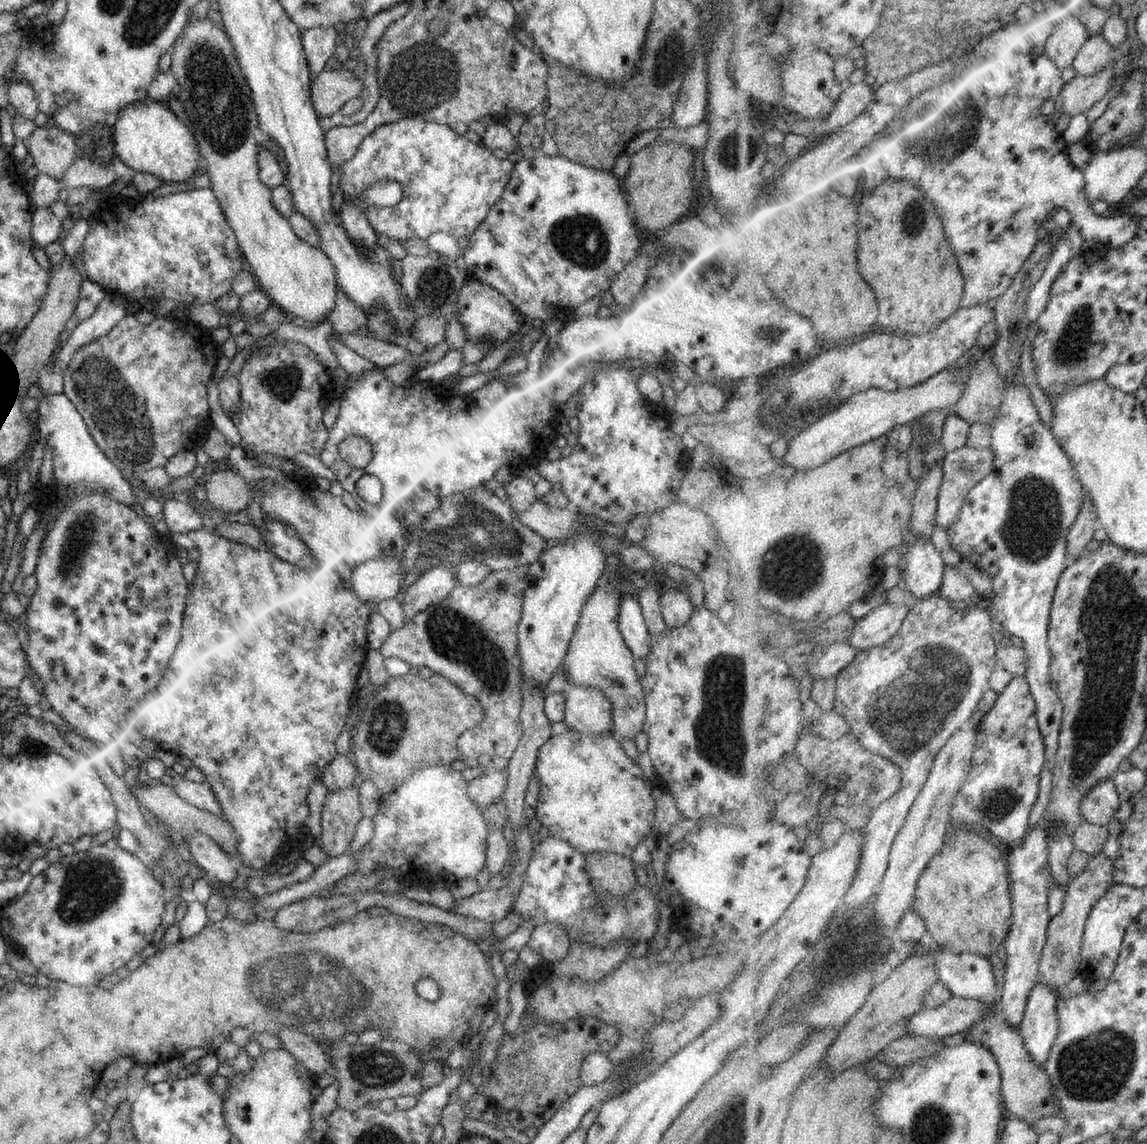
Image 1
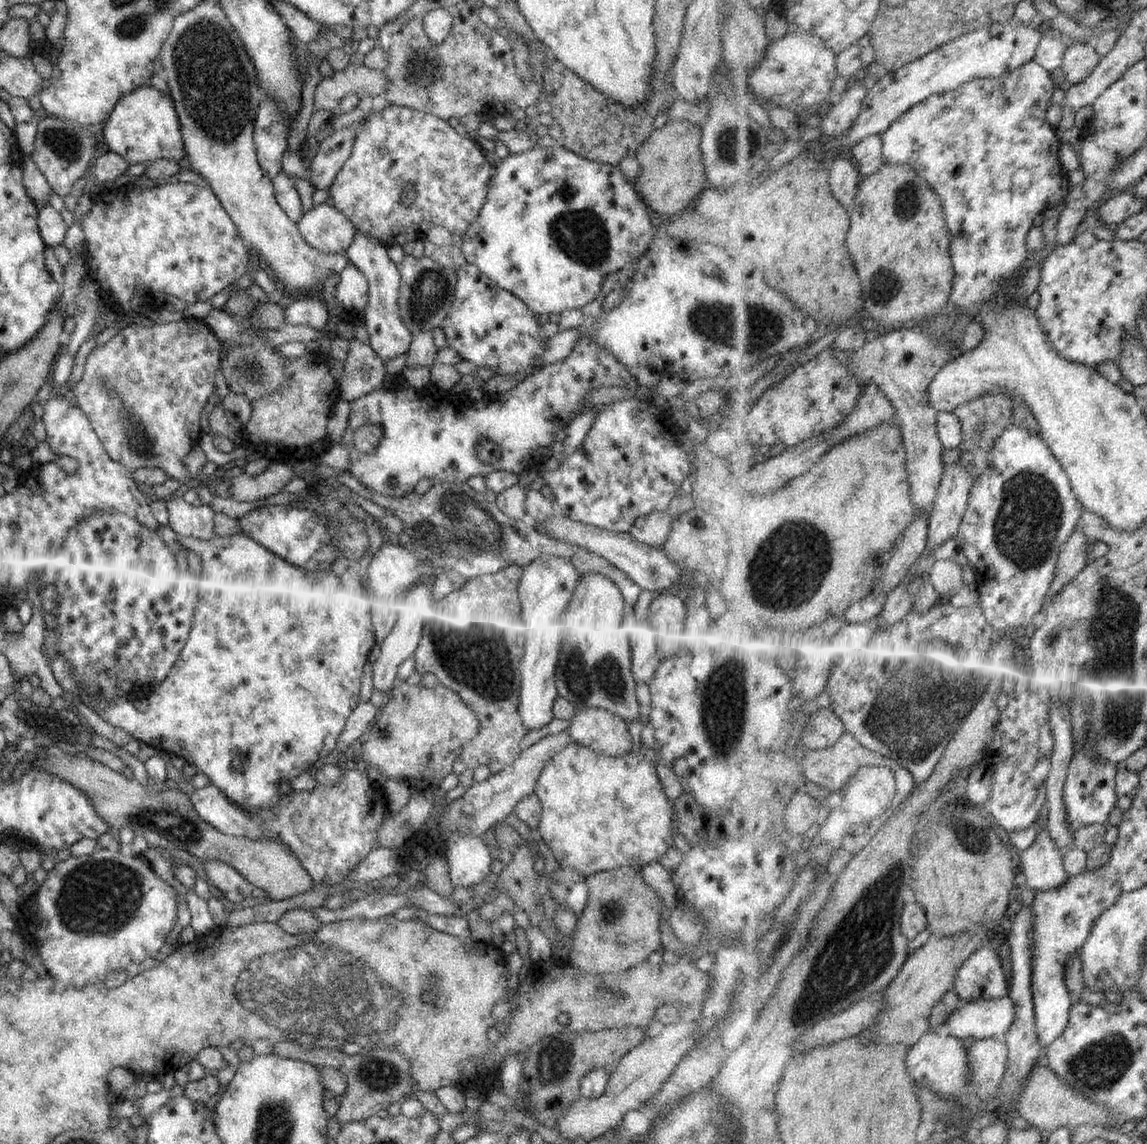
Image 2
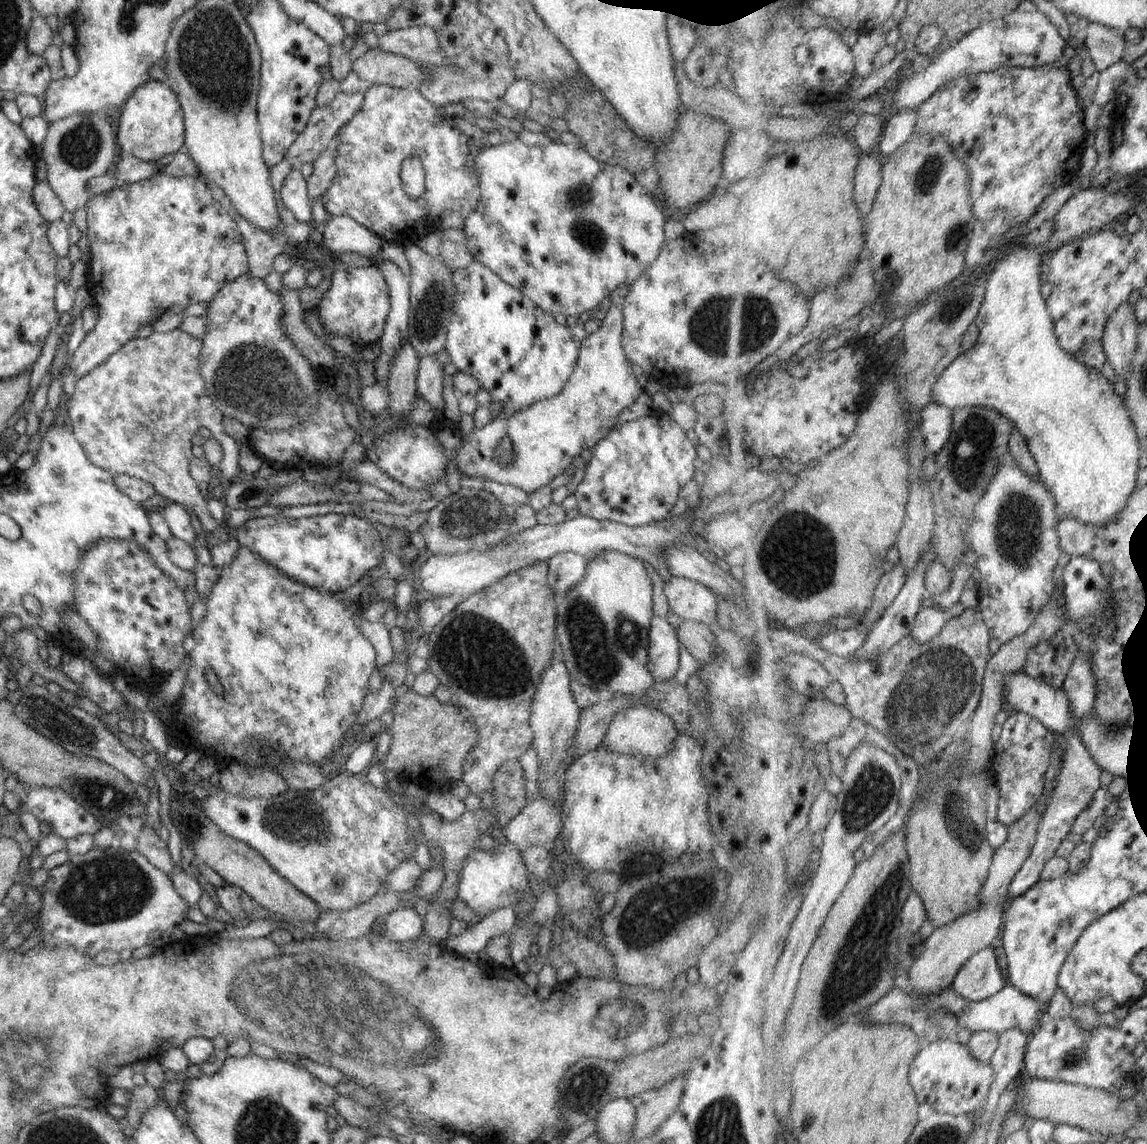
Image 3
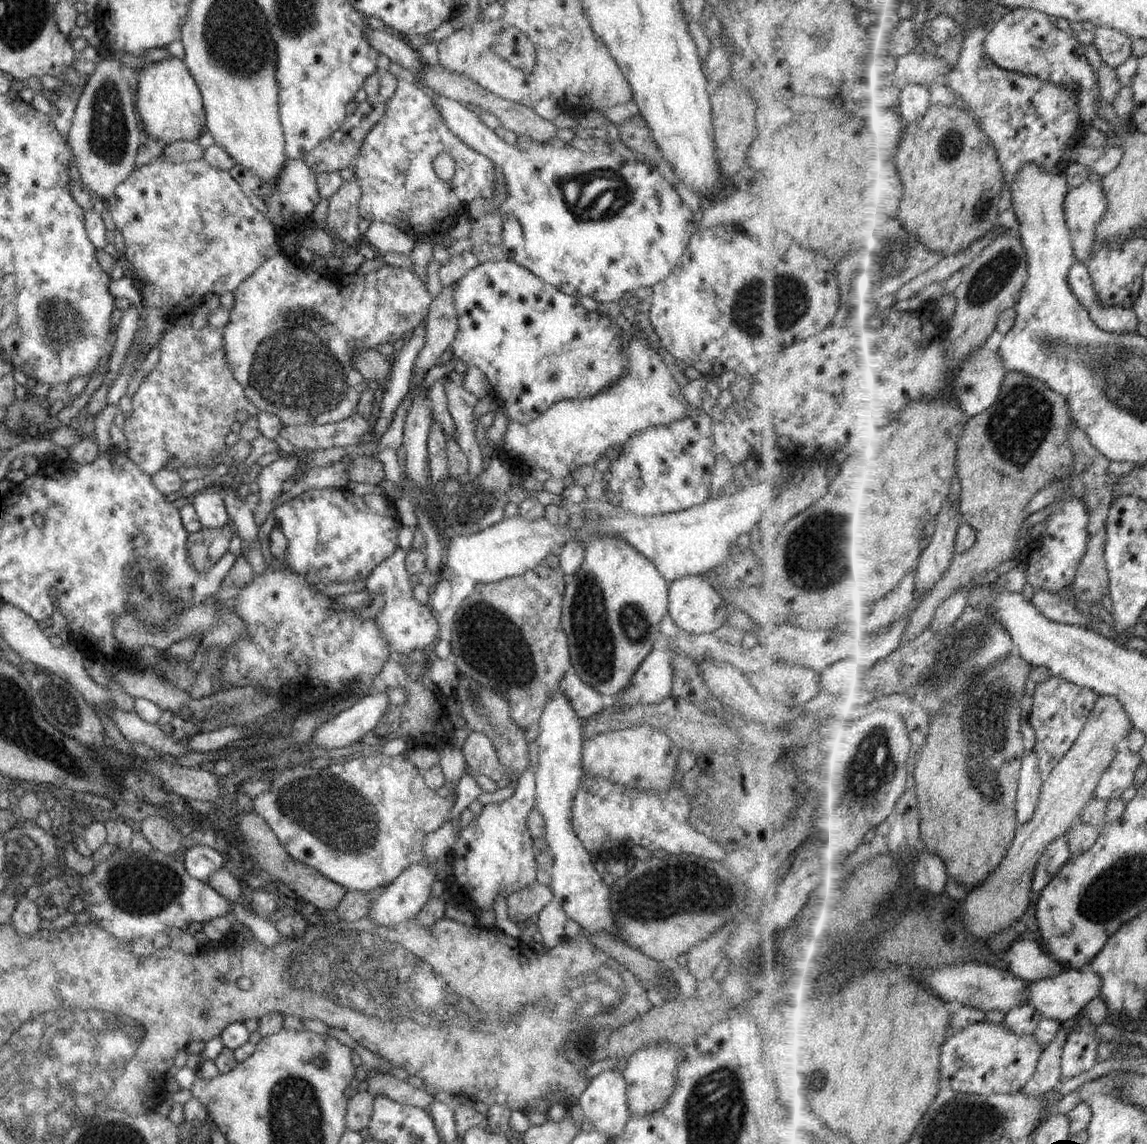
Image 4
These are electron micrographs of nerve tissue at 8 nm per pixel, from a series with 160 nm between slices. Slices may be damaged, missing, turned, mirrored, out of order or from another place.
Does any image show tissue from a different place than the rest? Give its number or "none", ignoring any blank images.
none

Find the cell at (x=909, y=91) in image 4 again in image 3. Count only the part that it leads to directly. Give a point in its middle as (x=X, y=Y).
(x=901, y=127)

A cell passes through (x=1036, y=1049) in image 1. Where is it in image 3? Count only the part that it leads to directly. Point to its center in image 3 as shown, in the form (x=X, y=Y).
(x=1042, y=927)

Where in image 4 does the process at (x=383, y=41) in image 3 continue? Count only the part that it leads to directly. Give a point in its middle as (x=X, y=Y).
(x=574, y=67)

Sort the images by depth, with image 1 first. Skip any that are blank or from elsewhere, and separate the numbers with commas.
1, 2, 3, 4

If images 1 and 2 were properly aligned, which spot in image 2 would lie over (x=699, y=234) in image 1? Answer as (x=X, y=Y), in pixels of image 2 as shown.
(x=698, y=229)

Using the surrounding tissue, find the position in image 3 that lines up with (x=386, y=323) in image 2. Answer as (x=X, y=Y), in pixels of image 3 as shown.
(x=393, y=325)

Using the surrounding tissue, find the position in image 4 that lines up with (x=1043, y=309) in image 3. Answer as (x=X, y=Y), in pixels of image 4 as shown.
(x=1074, y=291)

